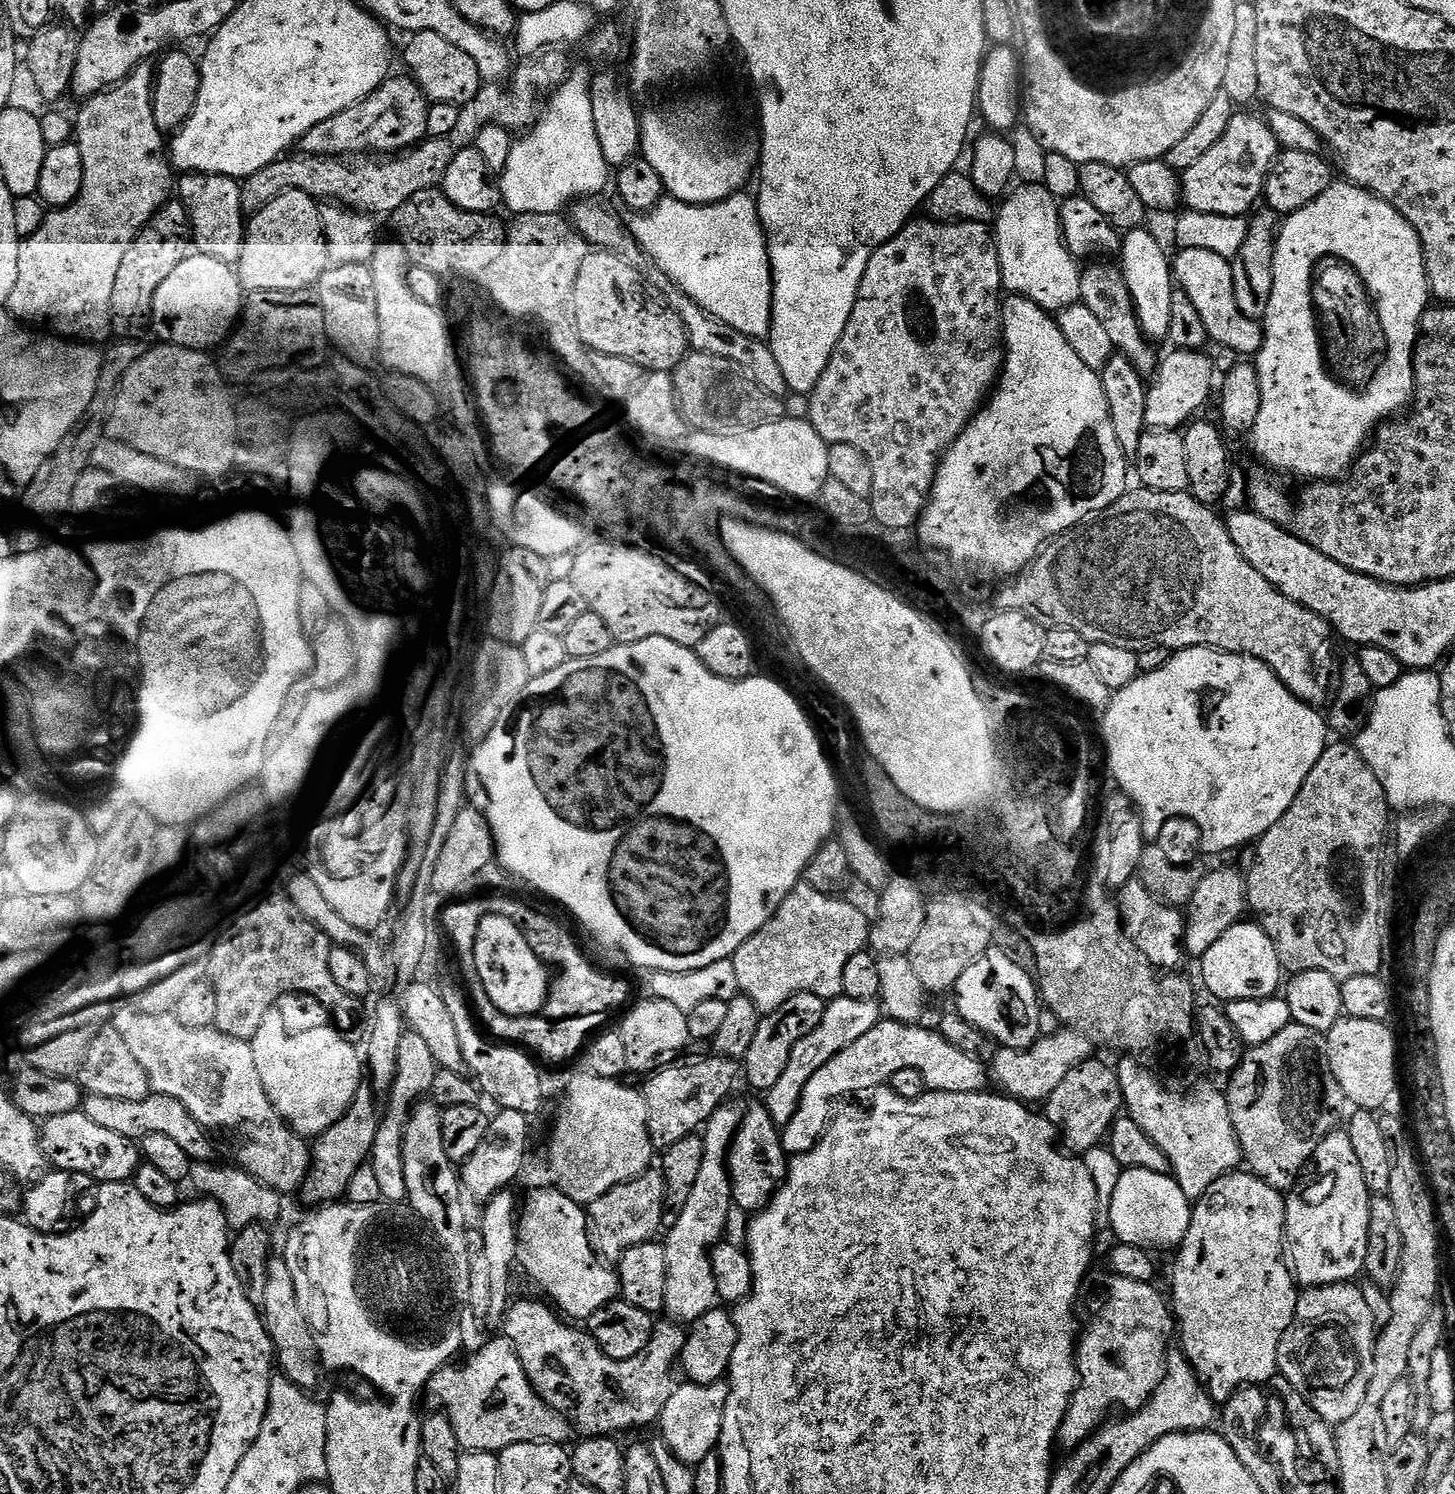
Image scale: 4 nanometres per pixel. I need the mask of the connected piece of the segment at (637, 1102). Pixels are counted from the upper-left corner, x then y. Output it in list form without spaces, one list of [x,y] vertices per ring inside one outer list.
[[[585,1075],[585,1080],[581,1084],[576,1084],[572,1088],[572,1097],[568,1100],[568,1109],[561,1114],[556,1122],[556,1130],[552,1134],[552,1146],[548,1150],[548,1160],[552,1163],[552,1180],[555,1191],[566,1194],[566,1198],[570,1198],[574,1202],[578,1202],[582,1206],[591,1206],[595,1200],[607,1195],[608,1192],[614,1190],[618,1186],[628,1184],[631,1180],[637,1180],[638,1177],[645,1175],[649,1171],[648,1168],[652,1164],[652,1140],[654,1141],[654,1132],[650,1127],[650,1111],[648,1106],[647,1095],[643,1091],[635,1092],[632,1088],[627,1088],[624,1082],[620,1080],[607,1080],[601,1076]]]

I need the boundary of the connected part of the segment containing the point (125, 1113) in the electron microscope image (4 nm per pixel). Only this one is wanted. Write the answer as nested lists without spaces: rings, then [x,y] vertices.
[[[153,1094],[142,1103],[132,1103],[101,1096],[88,1096],[83,1101],[82,1110],[95,1125],[120,1134],[132,1143],[140,1144],[150,1137],[171,1138],[189,1154],[193,1163],[205,1164],[215,1161],[214,1146],[208,1138],[209,1133],[177,1099]]]

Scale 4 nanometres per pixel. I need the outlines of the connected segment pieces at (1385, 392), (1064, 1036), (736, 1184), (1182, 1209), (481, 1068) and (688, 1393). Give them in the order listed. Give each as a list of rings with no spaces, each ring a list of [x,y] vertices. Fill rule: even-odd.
[[[1347,182],[1332,183],[1326,194],[1314,198],[1310,206],[1302,206],[1302,210],[1291,213],[1285,220],[1288,221],[1279,225],[1276,238],[1274,290],[1262,321],[1264,342],[1262,350],[1254,357],[1262,386],[1262,410],[1258,410],[1258,422],[1254,422],[1250,439],[1257,458],[1264,463],[1261,465],[1277,473],[1289,472],[1292,476],[1301,476],[1304,482],[1336,482],[1355,464],[1356,457],[1364,451],[1377,427],[1395,417],[1399,408],[1407,409],[1413,403],[1416,390],[1416,338],[1420,335],[1420,320],[1430,307],[1424,247],[1416,227],[1394,205],[1365,188]],[[1326,254],[1352,260],[1360,268],[1358,274],[1368,280],[1371,293],[1376,293],[1380,301],[1380,317],[1384,322],[1382,326],[1387,329],[1391,351],[1380,376],[1375,376],[1370,382],[1368,396],[1354,393],[1330,371],[1326,363],[1326,344],[1321,339],[1321,332],[1313,319],[1313,310],[1309,307],[1309,269],[1312,268],[1313,260],[1326,258]]]
[[[1064,1026],[1052,1036],[1041,1036],[1030,1048],[1000,1048],[990,1062],[991,1075],[995,1083],[1000,1083],[999,1091],[1021,1102],[1047,1101],[1070,1070],[1093,1059],[1092,1040],[1088,1036],[1091,1035],[1075,1027]]]
[[[767,1107],[748,1108],[730,1146],[729,1175],[732,1177],[732,1201],[747,1214],[763,1212],[788,1179],[790,1154],[784,1148],[781,1129]]]
[[[1125,1168],[1106,1208],[1107,1206],[1112,1232],[1121,1244],[1149,1250],[1176,1250],[1186,1238],[1186,1230],[1190,1230],[1193,1205],[1186,1198],[1186,1194],[1182,1194],[1180,1180],[1172,1176],[1150,1174],[1150,1170]]]
[[[499,1043],[484,1044],[480,1052],[467,1057],[466,1064],[471,1075],[480,1086],[481,1093],[501,1104],[501,1109],[521,1112],[523,1116],[535,1117],[535,1112],[544,1108],[544,1076],[540,1073],[541,1065],[527,1051],[516,1046],[501,1046]]]
[[[684,1382],[677,1387],[670,1402],[666,1402],[666,1410],[660,1415],[658,1429],[660,1428],[664,1435],[661,1436],[663,1443],[668,1445],[683,1464],[697,1466],[696,1464],[702,1463],[711,1452],[713,1455],[717,1451],[723,1432],[729,1389],[729,1385],[724,1382],[710,1386]]]

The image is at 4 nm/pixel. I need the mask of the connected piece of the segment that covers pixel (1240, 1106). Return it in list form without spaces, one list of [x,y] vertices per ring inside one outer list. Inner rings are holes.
[[[1288,1024],[1270,1042],[1249,1047],[1228,1081],[1228,1105],[1247,1167],[1270,1186],[1289,1190],[1295,1186],[1300,1171],[1315,1157],[1320,1143],[1341,1127],[1340,1111],[1346,1108],[1344,1091],[1338,1086],[1338,1078],[1334,1078],[1328,1061],[1325,1037],[1301,1024]]]

